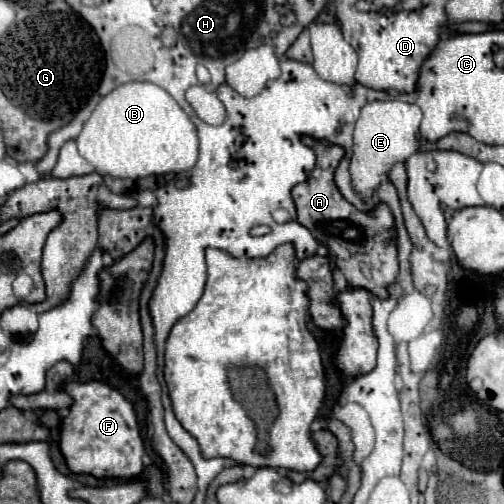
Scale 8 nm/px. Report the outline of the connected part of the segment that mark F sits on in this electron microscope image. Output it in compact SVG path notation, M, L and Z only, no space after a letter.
M70 382L62 386L74 400L70 414L62 422L60 434L60 450L66 458L66 464L76 474L92 474L96 478L134 478L142 472L142 456L144 456L144 440L140 436L138 418L134 406L114 388L104 382Z

